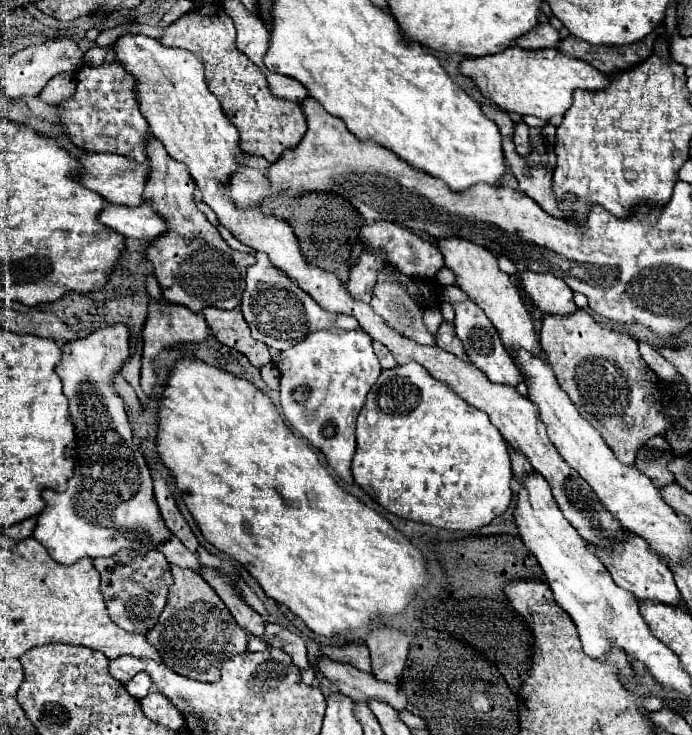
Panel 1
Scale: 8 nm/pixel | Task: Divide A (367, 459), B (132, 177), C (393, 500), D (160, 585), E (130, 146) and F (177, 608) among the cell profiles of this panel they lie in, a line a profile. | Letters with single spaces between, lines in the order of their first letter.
A C
B
D
E
F

